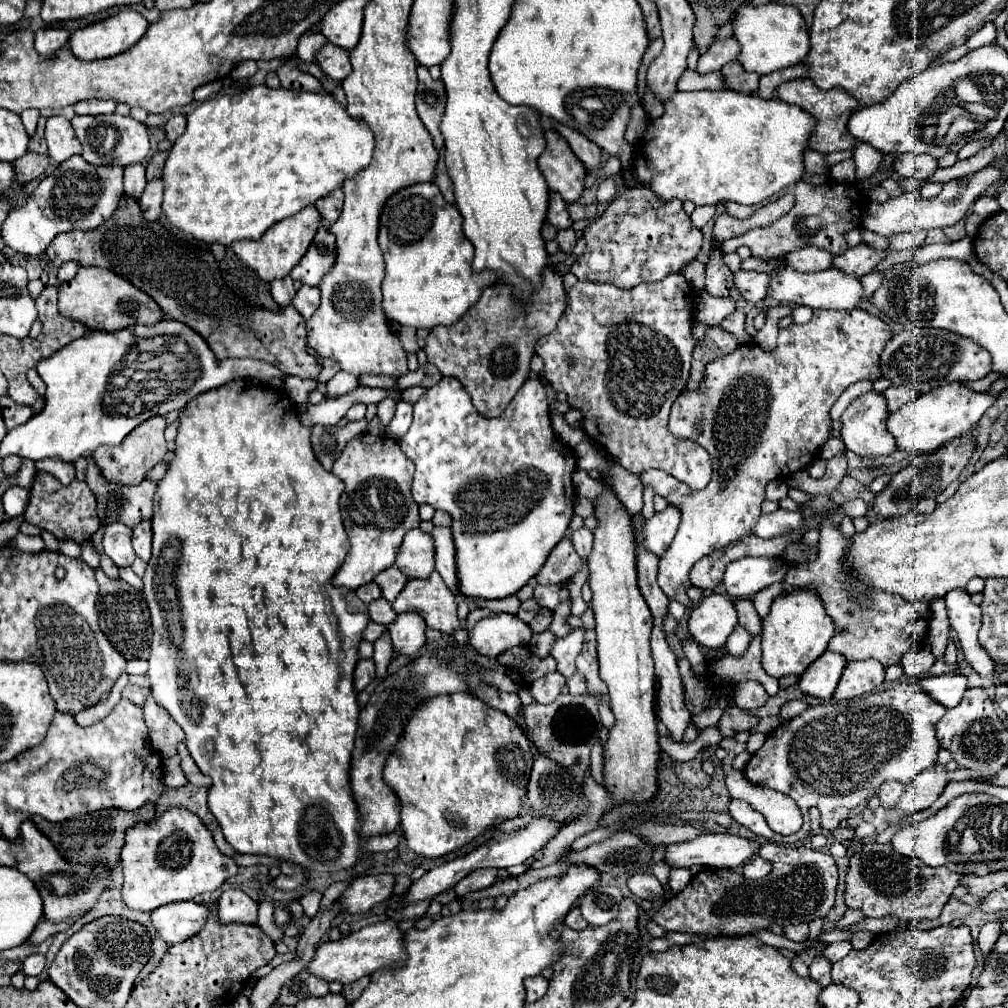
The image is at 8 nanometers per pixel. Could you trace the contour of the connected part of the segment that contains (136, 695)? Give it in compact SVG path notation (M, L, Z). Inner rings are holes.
M131 687L131 689L125 689L125 693L123 693L127 699L131 699L133 703L137 703L137 705L143 705L143 701L147 699L147 695L149 695L149 689L141 689L141 687Z

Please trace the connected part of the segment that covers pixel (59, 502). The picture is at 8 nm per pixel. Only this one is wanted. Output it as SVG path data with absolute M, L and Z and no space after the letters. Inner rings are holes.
M37 473L35 475L29 505L23 513L23 517L25 517L27 523L37 525L37 527L53 533L57 539L69 537L69 539L75 539L77 543L81 543L83 539L89 539L101 525L101 521L97 517L95 497L93 497L87 483L73 481L71 485L65 487L55 477L47 475L47 473Z

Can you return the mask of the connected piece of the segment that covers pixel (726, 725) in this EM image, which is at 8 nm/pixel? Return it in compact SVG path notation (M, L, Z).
M731 705L731 707L725 709L725 713L723 713L723 717L721 717L717 727L719 727L723 737L731 737L731 735L735 735L739 731L749 731L749 729L757 727L759 721L761 721L759 717L755 717L751 713L745 713L739 707Z

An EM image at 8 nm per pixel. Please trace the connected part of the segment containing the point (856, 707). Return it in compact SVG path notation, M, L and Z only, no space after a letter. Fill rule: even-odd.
M897 683L889 691L873 693L873 695L861 697L861 699L851 699L851 701L833 703L833 705L825 703L825 705L817 705L817 707L807 707L795 719L785 721L779 727L775 727L767 735L765 745L751 757L751 761L745 767L745 775L749 781L763 785L763 787L771 787L775 791L781 791L781 793L789 795L793 801L797 801L799 809L803 813L803 827L799 829L799 833L785 837L785 835L771 831L769 825L765 823L763 815L757 813L749 803L739 801L739 799L731 801L729 813L737 823L745 825L753 833L757 833L769 841L781 843L781 845L793 845L793 843L809 837L809 833L811 833L809 807L817 807L821 811L823 829L833 831L839 827L839 823L843 819L859 815L867 807L869 799L879 793L879 787L883 781L895 779L895 781L909 785L909 781L913 781L913 777L917 777L917 773L935 765L937 753L941 749L939 741L935 737L935 725L945 715L945 711L947 709L941 703L933 701L921 689L919 683Z

